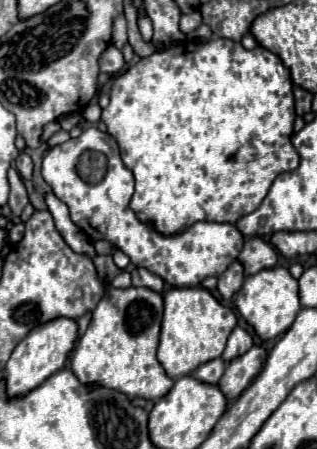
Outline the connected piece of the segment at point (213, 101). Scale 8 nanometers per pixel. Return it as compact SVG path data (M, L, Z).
M213 37L209 41L183 41L179 45L173 45L169 49L155 51L153 55L141 59L131 67L123 77L115 79L109 89L109 105L101 113L101 121L107 125L107 133L115 137L121 149L121 159L129 171L135 175L135 193L131 199L131 209L137 213L139 221L149 223L157 233L161 235L177 235L195 225L197 221L215 221L215 223L237 223L241 217L253 213L261 201L267 197L269 187L273 181L285 173L299 167L299 153L295 151L291 137L293 137L293 125L295 125L295 97L293 97L293 81L289 67L281 61L279 55L265 47L255 47L247 51L241 43Z

